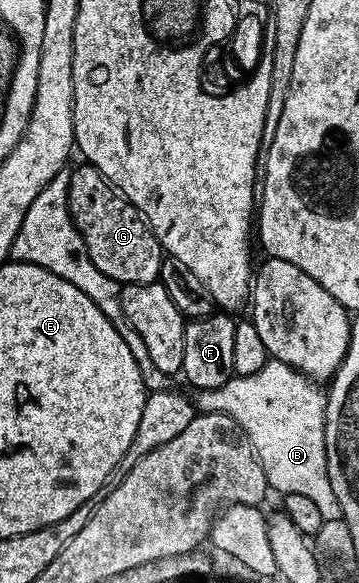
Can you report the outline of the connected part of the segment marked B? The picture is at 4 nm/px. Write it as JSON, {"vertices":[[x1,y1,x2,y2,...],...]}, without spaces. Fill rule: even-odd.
{"vertices":[[268,360,253,376,235,374,221,388,200,390,194,395,200,414,229,416,245,432,265,468,267,485,276,495,296,494,306,498,321,511,324,523,339,522,343,509,329,484,325,452,325,412,327,399,319,391,320,383,293,369,289,364]]}

